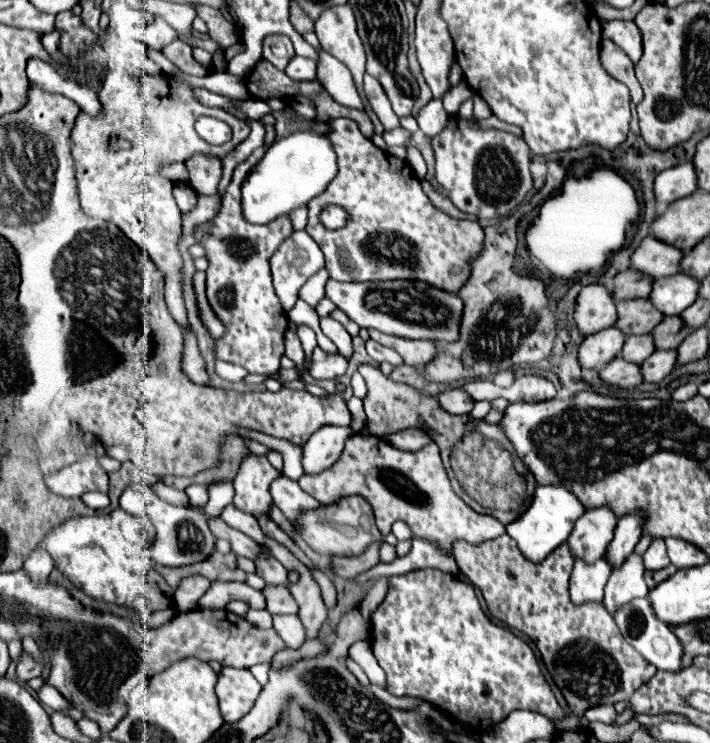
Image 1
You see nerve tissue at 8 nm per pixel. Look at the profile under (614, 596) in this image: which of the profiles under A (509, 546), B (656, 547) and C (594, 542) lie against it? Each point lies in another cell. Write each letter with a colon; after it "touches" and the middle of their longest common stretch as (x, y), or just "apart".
A: touches (606, 609)
B: touches (643, 562)
C: apart

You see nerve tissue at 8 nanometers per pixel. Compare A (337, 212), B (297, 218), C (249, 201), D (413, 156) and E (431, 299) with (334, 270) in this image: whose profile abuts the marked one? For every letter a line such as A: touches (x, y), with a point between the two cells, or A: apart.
A: touches (339, 227)
B: touches (307, 217)
C: touches (335, 173)
D: touches (412, 169)
E: touches (394, 280)

